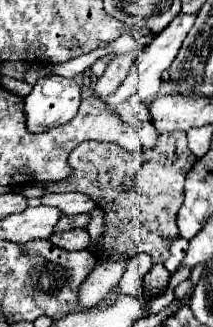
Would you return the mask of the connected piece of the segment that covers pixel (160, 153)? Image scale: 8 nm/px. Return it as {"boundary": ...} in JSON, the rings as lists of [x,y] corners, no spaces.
{"boundary":[[[174,131],[174,133],[164,133],[158,137],[158,143],[150,149],[144,149],[140,153],[128,153],[120,145],[114,143],[104,143],[104,141],[84,141],[80,143],[68,157],[68,163],[72,167],[72,175],[64,181],[58,183],[32,183],[26,187],[20,187],[18,193],[24,195],[26,199],[30,197],[42,197],[46,193],[68,193],[68,191],[80,191],[88,195],[102,211],[104,211],[104,235],[98,241],[100,253],[98,259],[112,259],[118,261],[120,257],[130,259],[138,253],[148,253],[152,257],[152,263],[164,265],[168,259],[168,247],[170,243],[180,237],[178,227],[176,227],[176,215],[178,209],[184,201],[184,179],[186,173],[192,169],[196,163],[194,153],[188,149],[186,143],[186,133],[184,131]]]}

